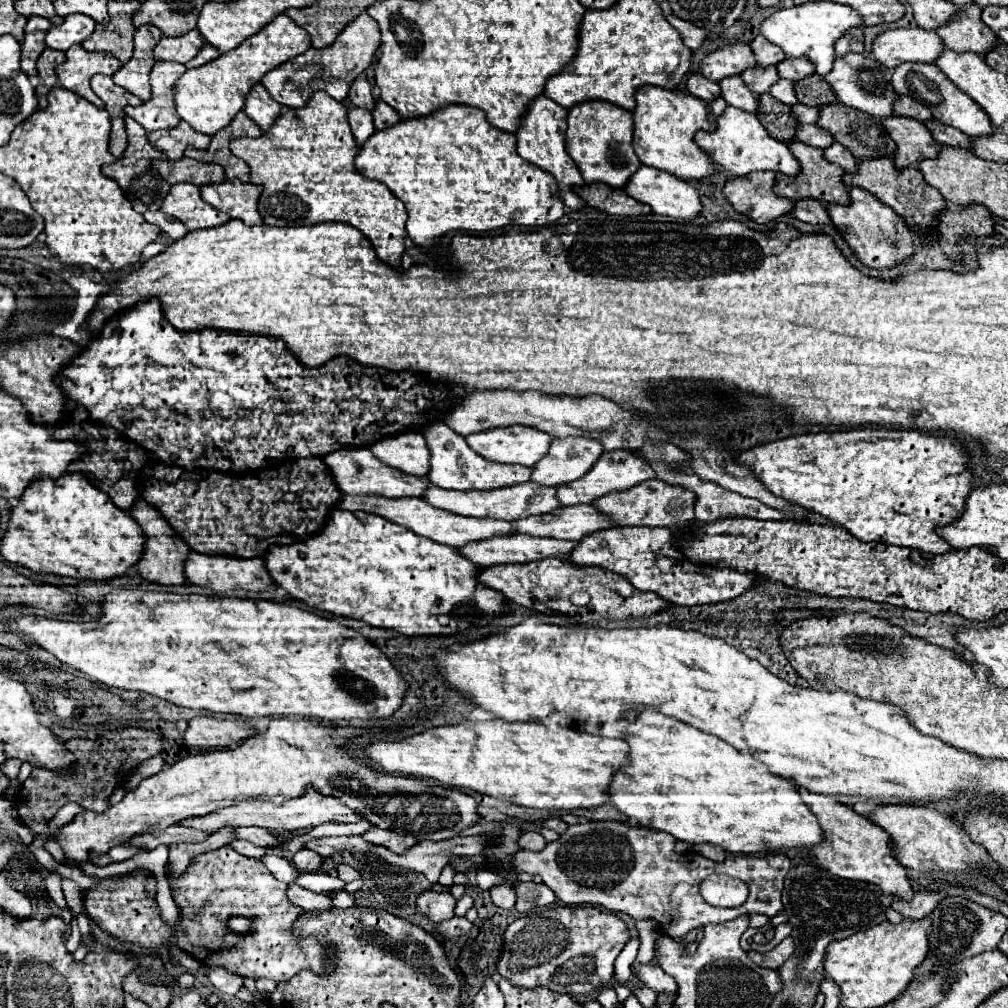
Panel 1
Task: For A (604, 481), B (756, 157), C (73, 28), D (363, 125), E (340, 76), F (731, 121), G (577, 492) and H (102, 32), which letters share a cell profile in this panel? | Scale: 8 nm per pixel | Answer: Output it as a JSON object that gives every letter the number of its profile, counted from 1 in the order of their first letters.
{"A":1,"B":2,"C":3,"D":4,"E":5,"F":2,"G":1,"H":6}

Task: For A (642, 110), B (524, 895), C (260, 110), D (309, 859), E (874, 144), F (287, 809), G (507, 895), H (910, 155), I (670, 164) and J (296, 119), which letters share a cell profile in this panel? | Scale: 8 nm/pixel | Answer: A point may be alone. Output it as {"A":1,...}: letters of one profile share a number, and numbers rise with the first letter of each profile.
{"A":1,"B":2,"C":3,"D":4,"E":5,"F":6,"G":7,"H":8,"I":1,"J":9}

